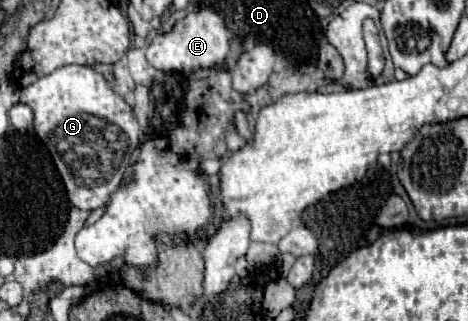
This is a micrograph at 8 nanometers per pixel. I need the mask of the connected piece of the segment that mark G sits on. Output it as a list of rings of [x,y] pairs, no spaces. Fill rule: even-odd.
[[[63,66],[55,72],[39,78],[35,84],[21,90],[21,102],[33,110],[33,130],[41,142],[47,142],[47,150],[51,150],[51,158],[61,174],[65,184],[69,202],[79,210],[95,210],[107,202],[115,184],[119,186],[123,174],[129,170],[133,150],[139,142],[139,124],[131,106],[119,98],[113,86],[99,74],[93,66]]]

